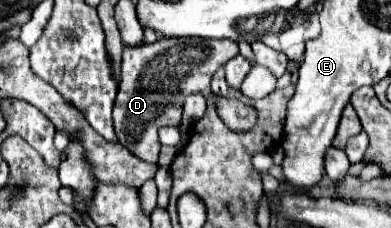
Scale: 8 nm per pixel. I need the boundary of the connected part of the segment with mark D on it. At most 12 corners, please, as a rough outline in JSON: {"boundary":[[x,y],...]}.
{"boundary":[[167,37],[123,49],[117,141],[157,163],[183,97],[211,97],[237,41]]}

